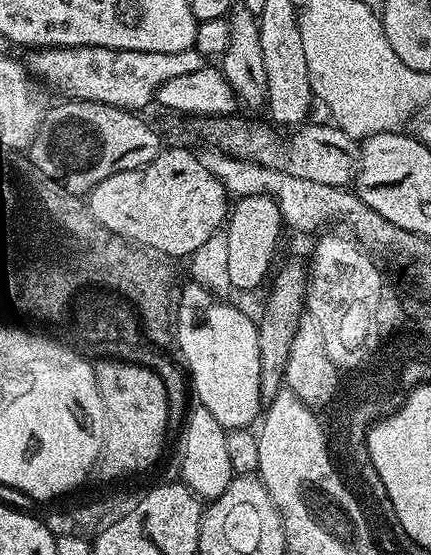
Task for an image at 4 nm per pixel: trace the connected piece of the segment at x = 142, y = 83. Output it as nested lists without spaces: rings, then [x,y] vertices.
[[[193,46],[180,53],[140,53],[103,47],[40,47],[27,55],[30,56],[24,59],[24,66],[31,76],[43,84],[51,83],[56,90],[63,91],[63,96],[107,103],[135,113],[155,102],[164,81],[172,81],[172,77],[181,77],[183,73],[196,73],[196,69],[208,63],[206,56]]]

